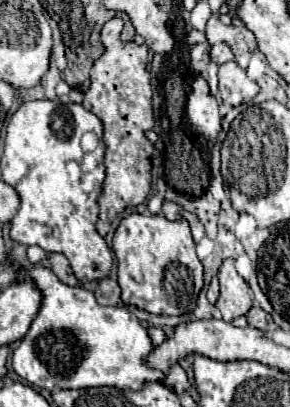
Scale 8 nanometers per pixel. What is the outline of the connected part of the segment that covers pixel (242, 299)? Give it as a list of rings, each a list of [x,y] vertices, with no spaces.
[[[225,259],[219,267],[219,283],[221,293],[215,307],[221,311],[223,319],[233,321],[235,317],[245,315],[253,305],[253,297],[245,279],[237,273],[233,259]]]

